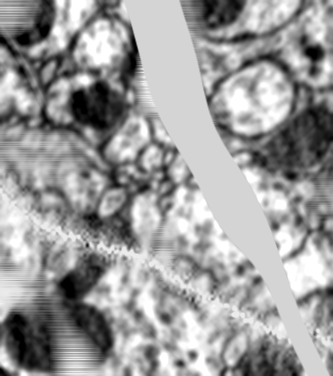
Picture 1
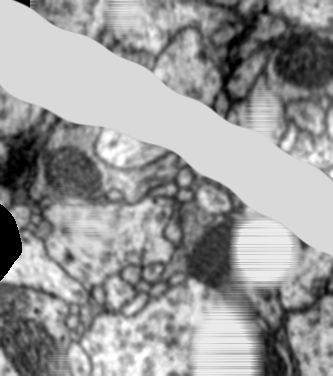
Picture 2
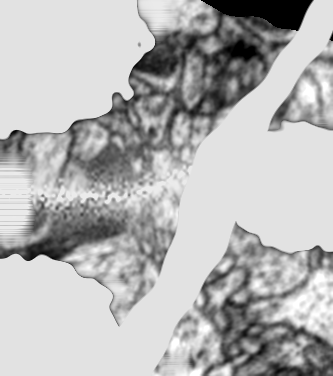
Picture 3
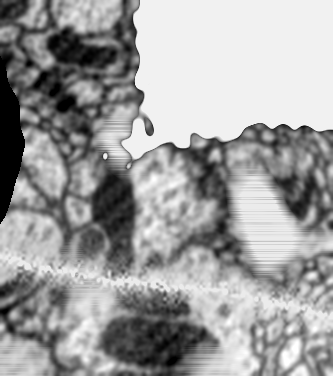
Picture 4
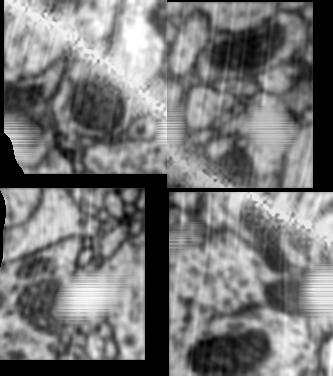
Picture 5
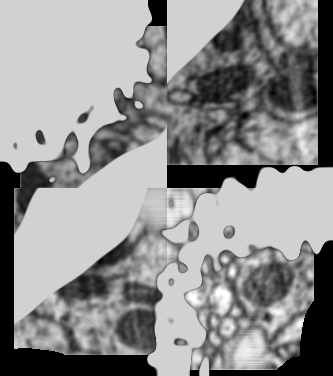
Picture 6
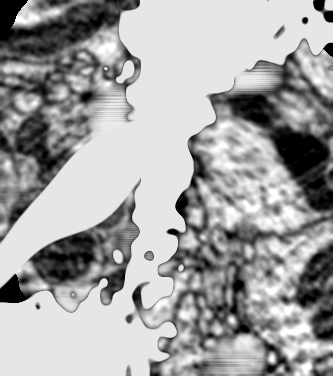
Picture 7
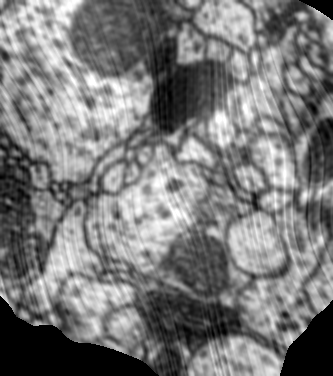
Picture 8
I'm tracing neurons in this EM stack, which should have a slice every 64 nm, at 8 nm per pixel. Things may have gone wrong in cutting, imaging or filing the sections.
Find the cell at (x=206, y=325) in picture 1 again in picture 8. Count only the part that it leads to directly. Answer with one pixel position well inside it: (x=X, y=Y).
(x=74, y=78)

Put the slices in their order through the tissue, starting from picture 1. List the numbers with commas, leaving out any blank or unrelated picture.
1, 8, 2, 3, 5, 6, 4, 7

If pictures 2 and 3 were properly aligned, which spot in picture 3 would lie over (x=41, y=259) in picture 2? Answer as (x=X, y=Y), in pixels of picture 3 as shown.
(x=309, y=297)

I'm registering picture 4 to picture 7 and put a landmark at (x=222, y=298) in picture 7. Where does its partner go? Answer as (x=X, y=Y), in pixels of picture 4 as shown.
(x=291, y=276)

